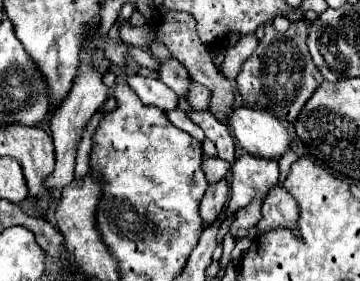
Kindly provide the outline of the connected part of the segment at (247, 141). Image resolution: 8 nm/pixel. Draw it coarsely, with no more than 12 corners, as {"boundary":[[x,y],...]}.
{"boundary":[[232,108],[226,126],[252,156],[280,158],[286,126],[264,110]]}

